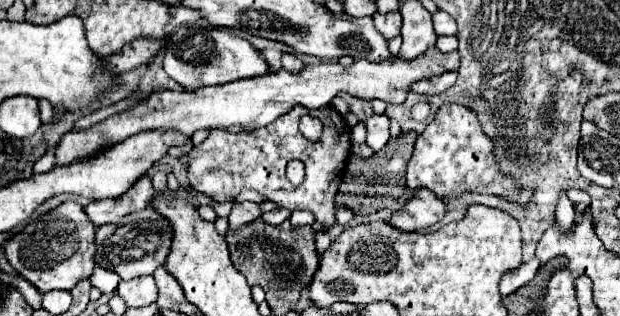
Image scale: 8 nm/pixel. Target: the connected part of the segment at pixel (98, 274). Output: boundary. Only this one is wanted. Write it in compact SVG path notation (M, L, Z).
M95 268L93 270L93 276L89 278L91 280L91 286L99 288L103 294L111 294L115 292L117 284L119 284L119 276L115 272L109 272L109 270L103 270L103 268Z

